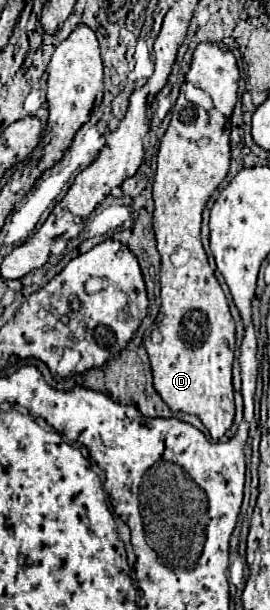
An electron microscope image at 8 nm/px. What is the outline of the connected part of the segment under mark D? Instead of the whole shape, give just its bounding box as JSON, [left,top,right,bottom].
[144,44,240,440]

